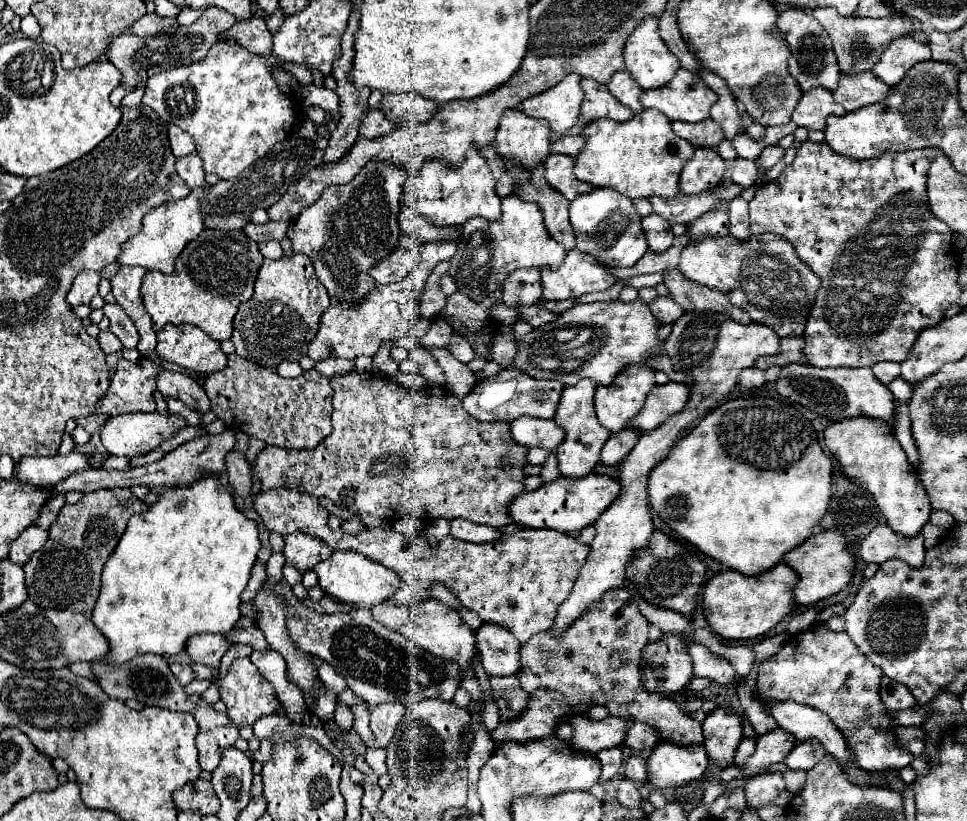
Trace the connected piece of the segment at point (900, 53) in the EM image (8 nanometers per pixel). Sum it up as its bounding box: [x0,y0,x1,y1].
[872,37,932,87]

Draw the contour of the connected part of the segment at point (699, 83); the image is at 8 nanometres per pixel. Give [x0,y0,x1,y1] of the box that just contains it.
[640,69,710,123]

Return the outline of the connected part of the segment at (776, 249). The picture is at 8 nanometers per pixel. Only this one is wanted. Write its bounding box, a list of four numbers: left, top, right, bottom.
[678,233,820,337]

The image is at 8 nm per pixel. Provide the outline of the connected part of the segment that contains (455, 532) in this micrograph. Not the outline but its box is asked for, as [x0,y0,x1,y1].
[450,519,500,541]

